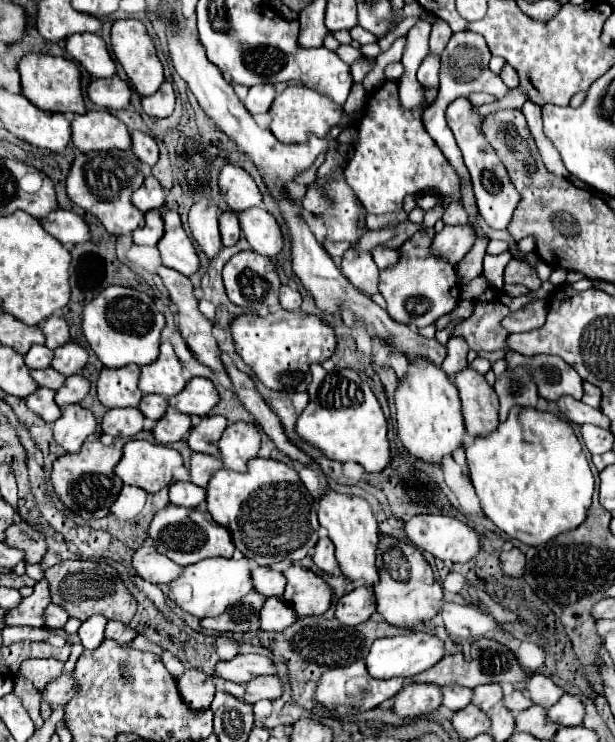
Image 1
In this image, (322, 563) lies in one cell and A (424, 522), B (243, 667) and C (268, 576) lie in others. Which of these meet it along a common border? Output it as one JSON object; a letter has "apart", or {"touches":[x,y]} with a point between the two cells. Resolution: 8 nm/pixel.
{"A":"apart","B":"apart","C":"apart"}

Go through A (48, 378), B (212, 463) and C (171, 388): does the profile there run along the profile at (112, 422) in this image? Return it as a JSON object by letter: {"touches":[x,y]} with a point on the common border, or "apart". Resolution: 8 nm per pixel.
{"A":"apart","B":"apart","C":"apart"}

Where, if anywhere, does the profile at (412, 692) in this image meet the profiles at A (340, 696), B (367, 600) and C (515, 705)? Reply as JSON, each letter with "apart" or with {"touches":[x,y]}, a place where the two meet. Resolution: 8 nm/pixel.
{"A":{"touches":[398,691]},"B":"apart","C":"apart"}

